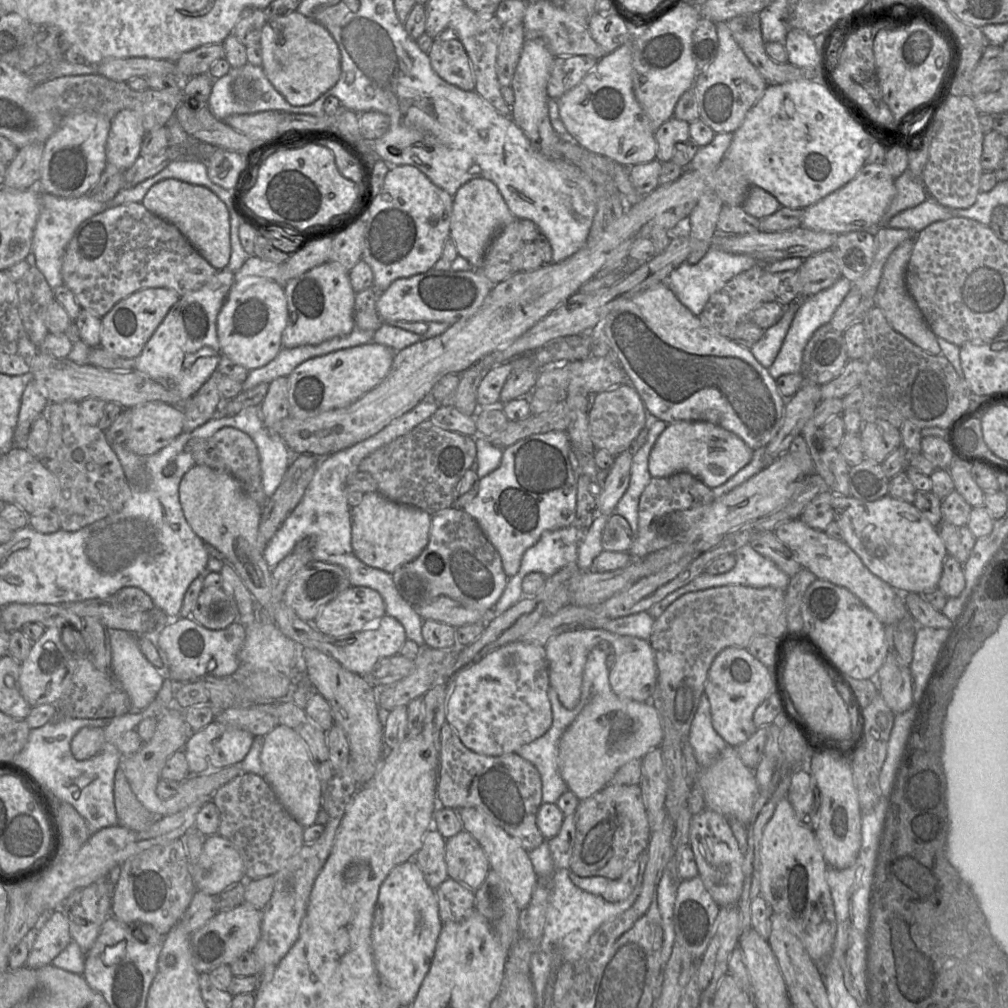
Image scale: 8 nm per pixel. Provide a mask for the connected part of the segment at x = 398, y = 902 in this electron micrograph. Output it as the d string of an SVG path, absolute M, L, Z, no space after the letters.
M416 862L394 867L379 889L371 940L380 982L397 992L402 1006L411 1006L416 998L430 969L442 925L436 891L427 884Z

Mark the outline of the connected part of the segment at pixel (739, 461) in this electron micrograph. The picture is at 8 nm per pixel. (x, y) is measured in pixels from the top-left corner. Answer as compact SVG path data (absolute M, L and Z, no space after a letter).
M677 421L669 423L655 442L648 469L653 478L688 472L713 489L727 482L752 459L751 449L736 434L708 422Z

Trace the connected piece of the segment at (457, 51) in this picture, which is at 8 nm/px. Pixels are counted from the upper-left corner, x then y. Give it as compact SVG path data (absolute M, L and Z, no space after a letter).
M454 37L433 39L427 53L432 69L449 84L465 91L475 90L475 77L469 56L463 44Z

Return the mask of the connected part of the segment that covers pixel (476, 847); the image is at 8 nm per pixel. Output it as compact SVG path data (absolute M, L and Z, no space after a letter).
M464 829L446 840L445 860L448 876L472 891L482 885L490 870L483 848Z

